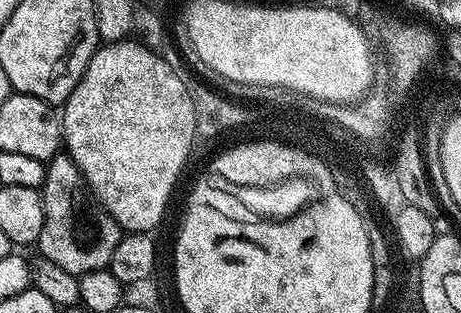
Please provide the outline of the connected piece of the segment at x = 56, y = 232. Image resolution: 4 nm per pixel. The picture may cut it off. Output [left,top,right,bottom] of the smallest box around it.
[37,154,125,277]

